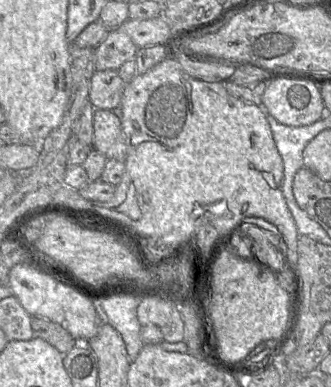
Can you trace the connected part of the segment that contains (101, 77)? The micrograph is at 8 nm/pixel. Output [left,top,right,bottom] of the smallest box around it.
[89,70,126,110]

